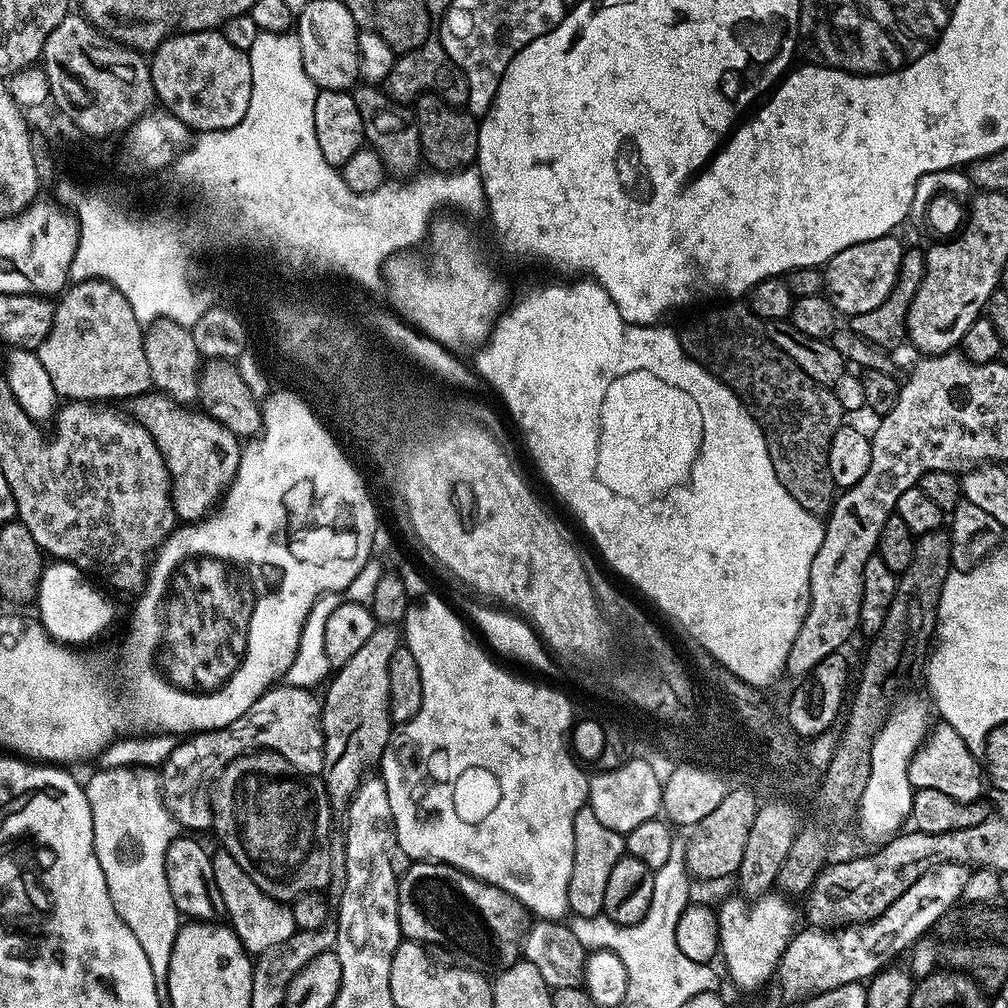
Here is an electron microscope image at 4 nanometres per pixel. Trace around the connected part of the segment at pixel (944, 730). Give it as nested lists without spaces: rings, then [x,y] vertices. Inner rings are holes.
[[[937,723],[924,737],[923,744],[914,754],[914,758],[908,767],[908,780],[913,789],[925,788],[926,790],[938,790],[949,795],[960,804],[968,804],[981,799],[980,791],[986,788],[986,780],[982,775],[981,761],[966,746],[962,738],[958,738],[958,730],[954,730],[949,724]]]

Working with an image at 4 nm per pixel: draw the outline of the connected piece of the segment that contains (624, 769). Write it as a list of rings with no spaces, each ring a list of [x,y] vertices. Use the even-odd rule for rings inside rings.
[[[628,760],[617,768],[604,768],[589,775],[587,807],[594,810],[594,818],[598,818],[602,826],[610,826],[610,830],[626,834],[639,823],[657,819],[661,815],[662,776],[656,773],[657,765],[648,760]]]

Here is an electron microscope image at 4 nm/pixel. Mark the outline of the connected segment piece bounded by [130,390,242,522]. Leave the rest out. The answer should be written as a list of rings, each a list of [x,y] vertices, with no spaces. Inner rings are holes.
[[[149,390],[143,396],[133,396],[130,400],[130,415],[136,419],[154,438],[158,450],[168,467],[172,482],[172,505],[177,517],[184,522],[195,522],[204,519],[217,507],[218,501],[228,491],[236,472],[240,468],[241,441],[233,432],[226,430],[215,418],[203,410],[195,410],[176,403],[164,393]]]

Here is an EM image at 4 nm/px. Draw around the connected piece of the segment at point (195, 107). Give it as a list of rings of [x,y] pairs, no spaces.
[[[219,29],[176,33],[154,50],[149,68],[155,97],[194,132],[230,129],[249,109],[253,74],[248,53],[236,49]]]

